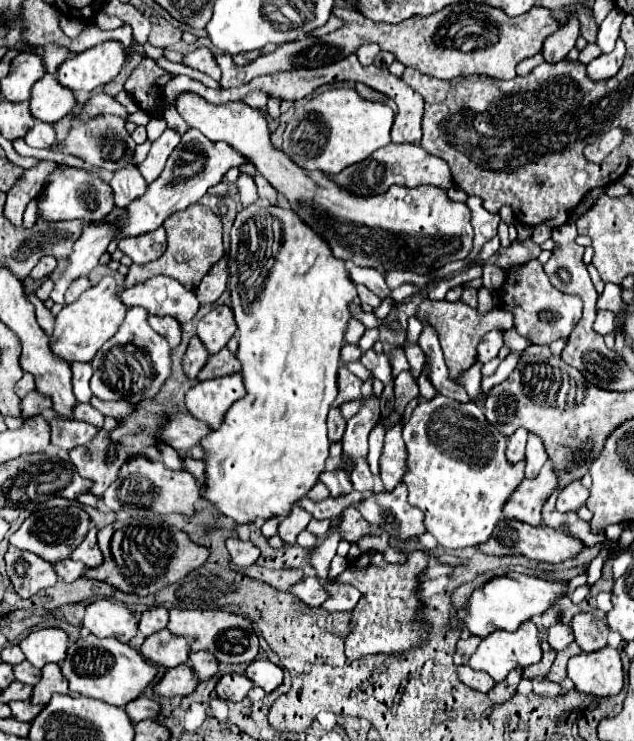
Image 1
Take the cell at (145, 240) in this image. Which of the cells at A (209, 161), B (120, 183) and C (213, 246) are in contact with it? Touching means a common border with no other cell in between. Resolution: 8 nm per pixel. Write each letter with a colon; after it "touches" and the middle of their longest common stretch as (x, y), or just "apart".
A: touches (140, 234)
B: apart
C: touches (161, 254)

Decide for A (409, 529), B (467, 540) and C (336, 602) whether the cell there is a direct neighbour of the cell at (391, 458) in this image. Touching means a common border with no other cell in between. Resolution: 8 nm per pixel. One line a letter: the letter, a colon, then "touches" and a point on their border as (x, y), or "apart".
A: touches (393, 488)
B: touches (407, 452)
C: apart

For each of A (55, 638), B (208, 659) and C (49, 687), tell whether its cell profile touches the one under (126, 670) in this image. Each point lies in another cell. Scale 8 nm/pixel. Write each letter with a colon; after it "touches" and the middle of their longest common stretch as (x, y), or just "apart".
A: touches (66, 653)
B: apart
C: touches (64, 676)

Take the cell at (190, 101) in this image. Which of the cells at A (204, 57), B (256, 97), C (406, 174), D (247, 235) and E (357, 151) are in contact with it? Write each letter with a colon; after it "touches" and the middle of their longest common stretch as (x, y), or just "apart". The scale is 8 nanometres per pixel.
A: apart
B: touches (249, 105)
C: touches (385, 190)
D: touches (317, 233)
E: touches (301, 166)

